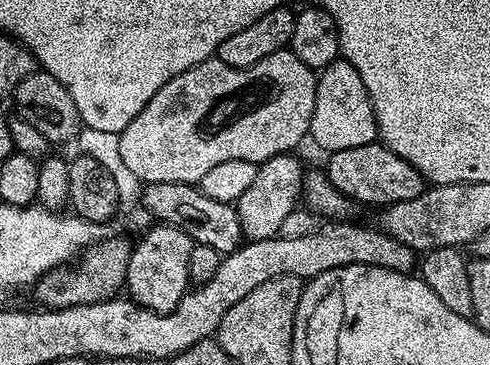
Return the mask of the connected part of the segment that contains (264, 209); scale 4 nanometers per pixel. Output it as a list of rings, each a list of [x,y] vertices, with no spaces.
[[[281,153],[258,165],[256,180],[236,203],[242,235],[246,241],[279,236],[283,220],[299,208],[304,197],[304,168],[296,158],[294,153]]]

